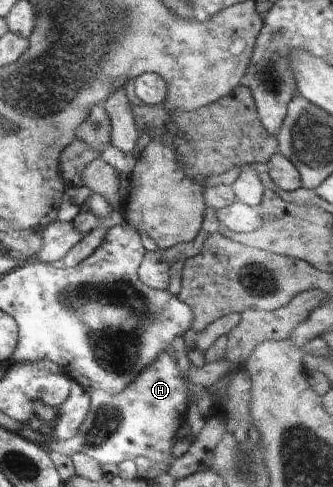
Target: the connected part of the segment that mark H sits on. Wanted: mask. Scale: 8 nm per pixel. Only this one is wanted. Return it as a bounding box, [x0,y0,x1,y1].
[44,352,188,470]

